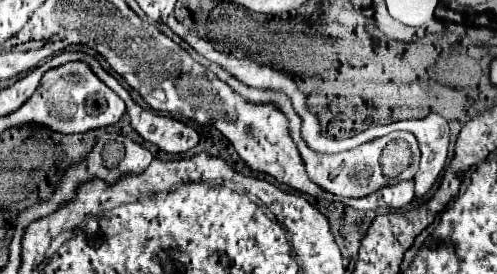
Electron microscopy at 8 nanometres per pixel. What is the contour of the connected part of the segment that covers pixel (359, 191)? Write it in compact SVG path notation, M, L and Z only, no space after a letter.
M202 61L204 67L212 69L224 83L228 83L230 87L234 87L244 99L248 101L270 101L270 103L276 103L278 109L282 109L290 121L290 133L292 133L292 139L296 141L298 145L298 151L304 159L304 165L306 165L306 171L308 171L308 177L320 185L322 189L326 189L328 193L334 193L334 195L342 195L342 197L366 197L382 187L388 187L388 185L394 185L398 181L408 181L416 175L418 171L418 161L420 161L420 149L418 149L418 141L412 133L406 133L406 131L396 131L396 133L390 133L390 135L384 135L380 139L374 139L374 141L368 141L356 149L350 149L350 151L342 151L342 153L316 153L312 151L302 135L300 135L300 127L302 127L302 119L298 117L298 113L294 111L292 107L292 101L282 93L282 91L274 91L274 89L254 89L254 87L248 87L244 83L240 83L236 77L232 77L226 69L222 69L220 65L212 63L212 61Z

